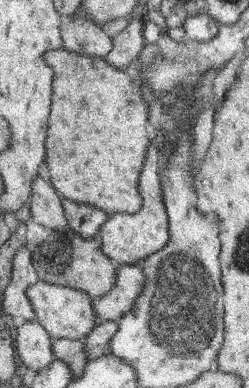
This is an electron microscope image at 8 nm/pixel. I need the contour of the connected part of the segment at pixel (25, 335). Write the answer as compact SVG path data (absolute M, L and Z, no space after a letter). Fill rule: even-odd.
M39 321L24 322L17 328L16 349L18 356L30 369L46 369L56 360L54 339Z

